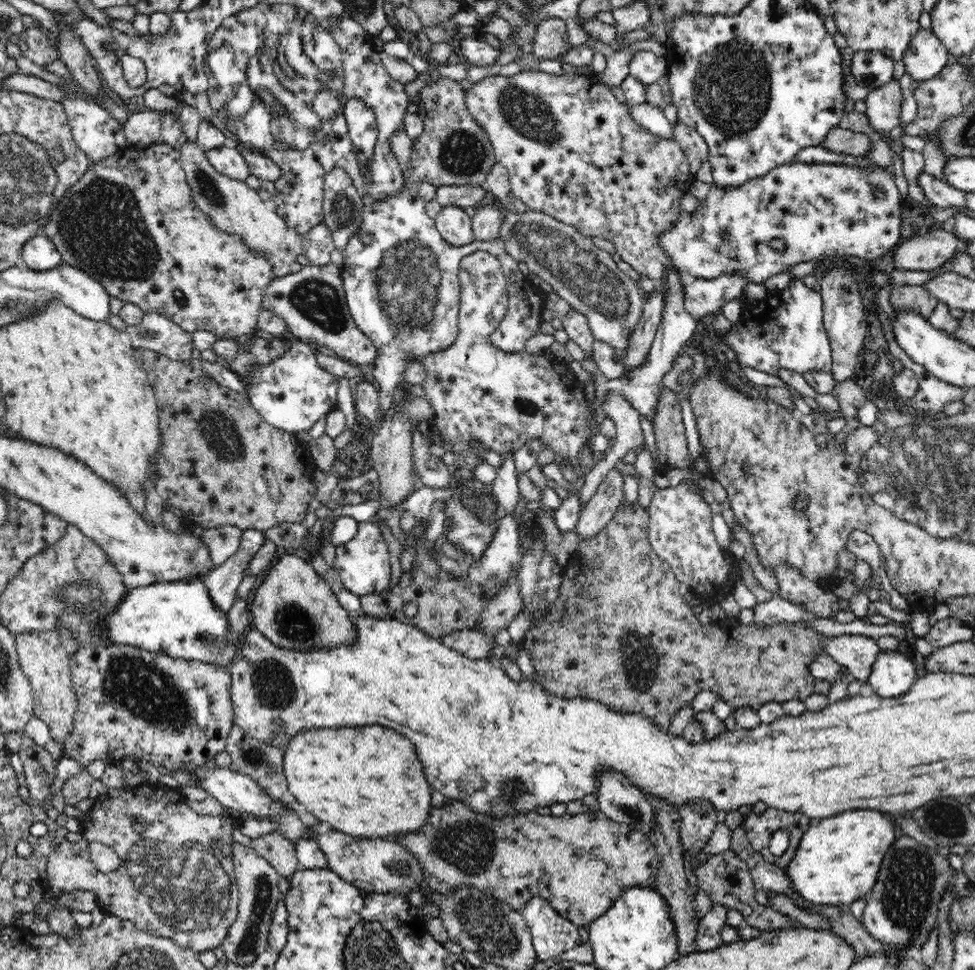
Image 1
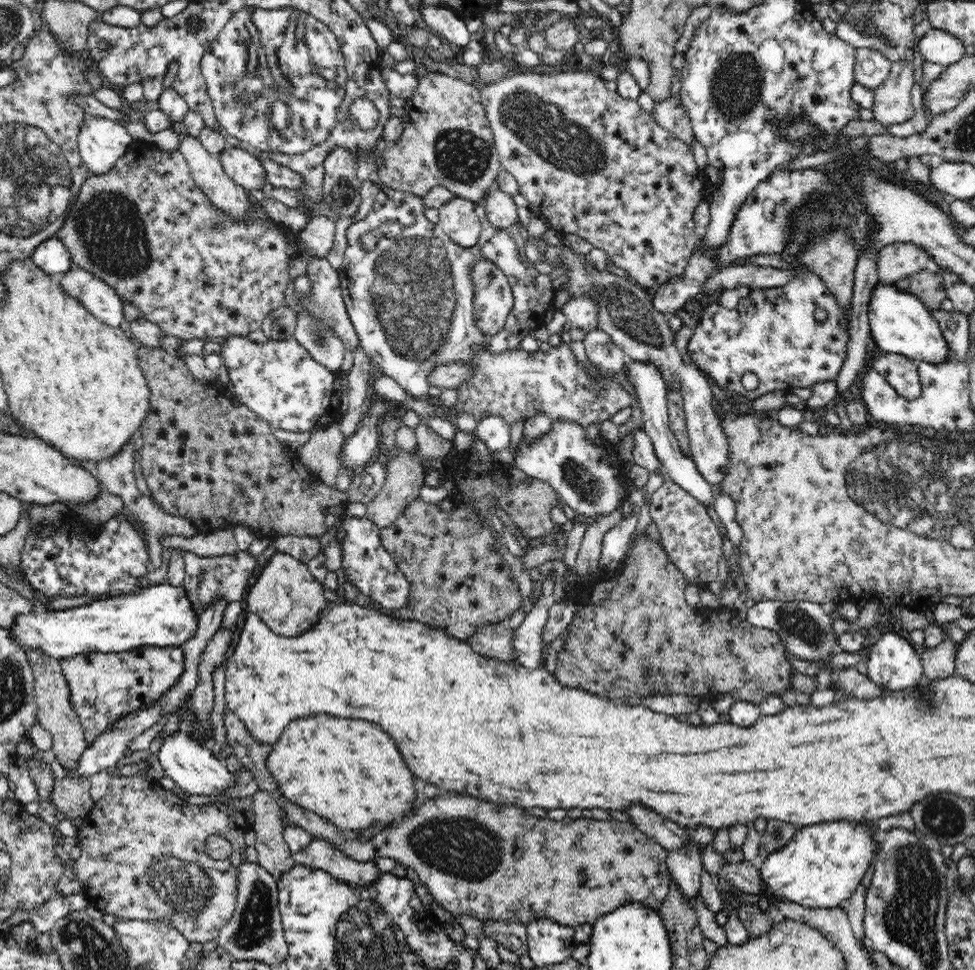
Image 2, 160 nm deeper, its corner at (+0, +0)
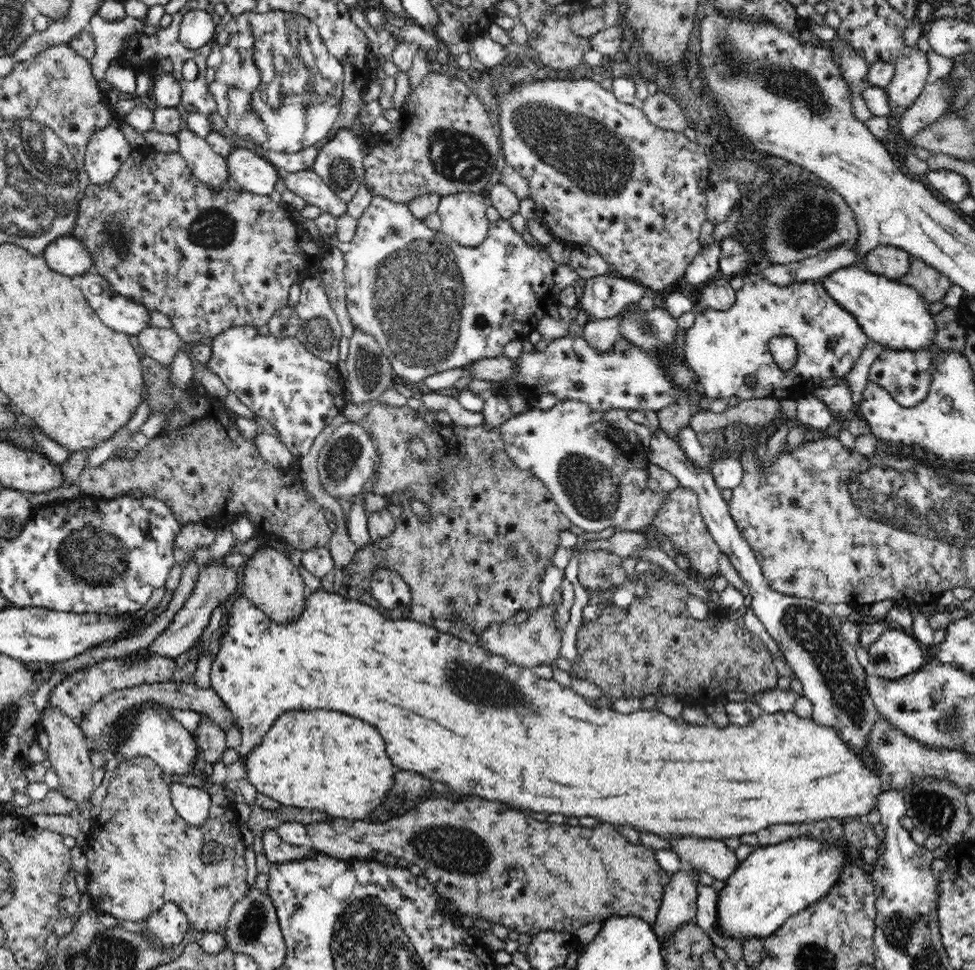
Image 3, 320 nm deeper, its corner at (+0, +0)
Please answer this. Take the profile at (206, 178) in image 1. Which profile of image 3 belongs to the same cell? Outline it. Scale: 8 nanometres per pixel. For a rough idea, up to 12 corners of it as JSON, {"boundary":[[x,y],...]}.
{"boundary":[[183,127],[176,134],[191,172],[210,189],[228,187],[226,159]]}

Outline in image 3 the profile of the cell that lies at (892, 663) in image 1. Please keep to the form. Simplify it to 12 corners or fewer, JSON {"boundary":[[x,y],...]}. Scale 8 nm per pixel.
{"boundary":[[885,630],[867,649],[872,674],[896,680],[925,663],[906,630]]}

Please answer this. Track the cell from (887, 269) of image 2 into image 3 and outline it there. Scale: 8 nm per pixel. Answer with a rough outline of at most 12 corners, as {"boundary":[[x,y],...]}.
{"boundary":[[880,246],[863,258],[871,273],[898,280],[911,254]]}

